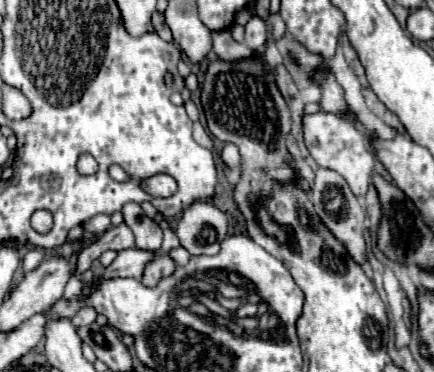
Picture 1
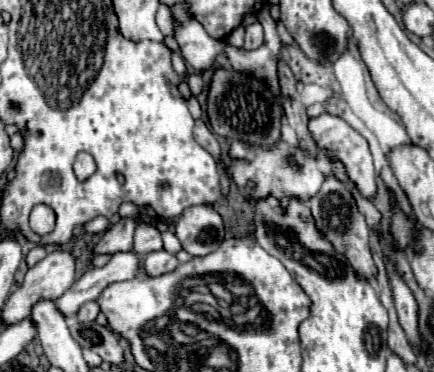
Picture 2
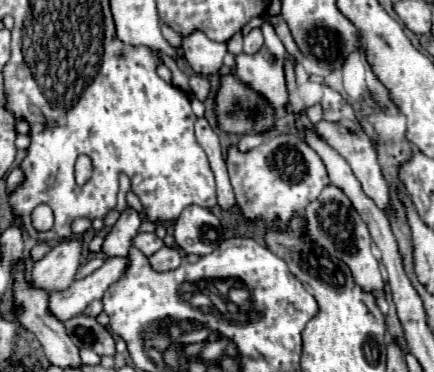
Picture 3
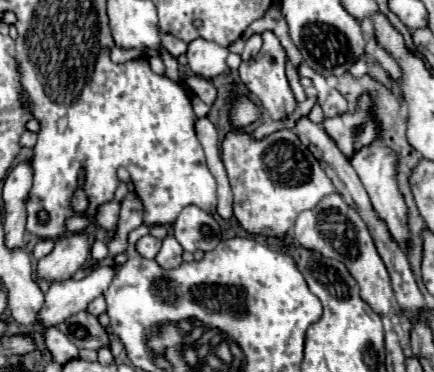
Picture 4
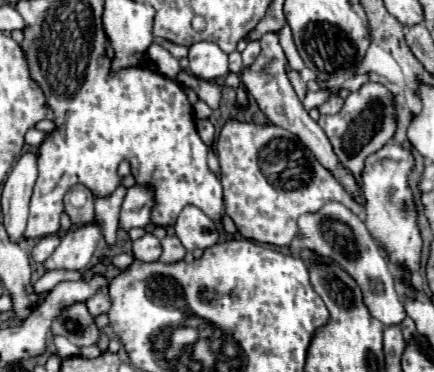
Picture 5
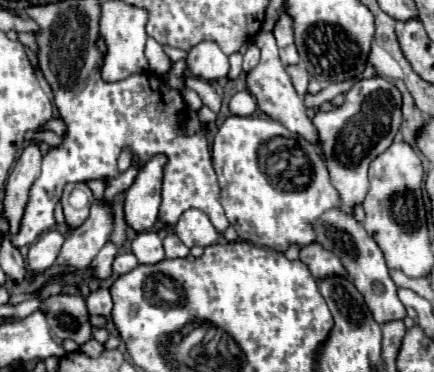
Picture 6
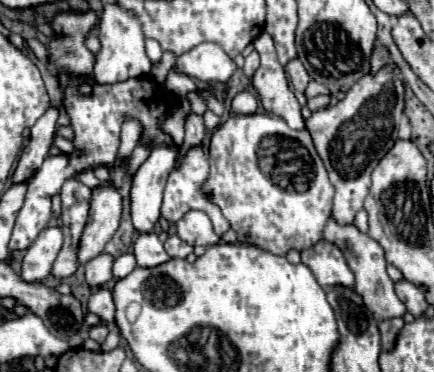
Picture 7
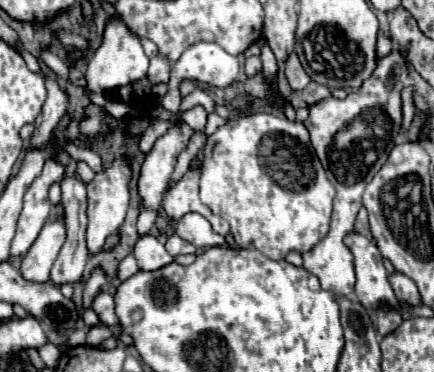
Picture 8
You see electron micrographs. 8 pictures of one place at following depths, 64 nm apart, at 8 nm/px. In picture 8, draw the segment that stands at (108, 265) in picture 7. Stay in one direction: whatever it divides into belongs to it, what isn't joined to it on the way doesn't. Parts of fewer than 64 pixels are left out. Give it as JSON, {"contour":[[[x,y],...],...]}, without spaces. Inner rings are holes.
{"contour":[[[94,268],[86,280],[86,286],[84,286],[84,306],[88,308],[92,304],[92,296],[96,296],[100,292],[100,288],[108,282],[110,278],[106,276],[106,272],[102,268]]]}

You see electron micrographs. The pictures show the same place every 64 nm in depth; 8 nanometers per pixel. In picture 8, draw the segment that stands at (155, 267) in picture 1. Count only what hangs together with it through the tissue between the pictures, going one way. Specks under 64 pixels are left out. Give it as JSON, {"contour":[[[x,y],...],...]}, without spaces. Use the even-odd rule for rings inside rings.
{"contour":[[[172,234],[170,238],[168,238],[168,242],[166,242],[166,250],[170,252],[170,256],[182,256],[182,254],[194,254],[196,252],[196,248],[194,248],[194,244],[188,244],[186,240],[180,240],[180,236],[176,236],[176,234]]]}

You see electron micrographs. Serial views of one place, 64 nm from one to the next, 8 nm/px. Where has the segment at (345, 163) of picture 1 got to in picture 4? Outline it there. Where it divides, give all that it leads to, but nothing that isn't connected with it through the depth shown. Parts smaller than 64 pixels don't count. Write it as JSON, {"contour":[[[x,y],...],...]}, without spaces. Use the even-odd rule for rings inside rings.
{"contour":[[[368,144],[360,150],[356,150],[350,158],[352,168],[356,170],[358,178],[362,180],[374,210],[378,212],[378,216],[388,224],[388,230],[392,232],[394,240],[404,248],[406,240],[408,240],[408,228],[406,228],[406,204],[404,198],[398,190],[398,182],[396,182],[396,152],[378,144]]]}

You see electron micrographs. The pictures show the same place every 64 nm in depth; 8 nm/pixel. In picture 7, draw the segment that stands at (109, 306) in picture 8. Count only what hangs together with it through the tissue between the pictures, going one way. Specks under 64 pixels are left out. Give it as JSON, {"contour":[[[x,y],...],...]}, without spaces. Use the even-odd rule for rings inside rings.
{"contour":[[[98,288],[88,300],[88,310],[98,314],[104,322],[114,322],[114,302],[110,290]]]}

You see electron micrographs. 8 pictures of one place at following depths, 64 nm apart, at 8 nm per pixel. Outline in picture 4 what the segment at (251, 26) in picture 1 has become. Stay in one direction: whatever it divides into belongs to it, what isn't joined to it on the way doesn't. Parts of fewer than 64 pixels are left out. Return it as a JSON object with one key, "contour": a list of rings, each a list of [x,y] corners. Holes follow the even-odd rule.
{"contour":[[[252,34],[252,36],[246,40],[244,52],[242,52],[242,60],[250,60],[252,56],[258,56],[260,46],[262,46],[262,36],[260,36],[260,34]]]}

